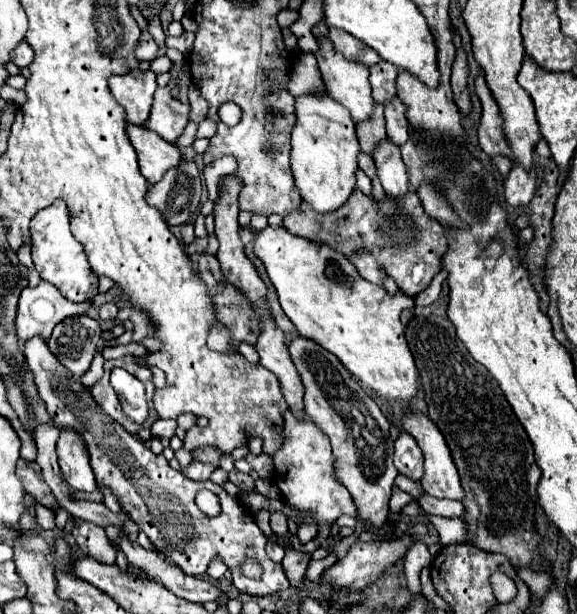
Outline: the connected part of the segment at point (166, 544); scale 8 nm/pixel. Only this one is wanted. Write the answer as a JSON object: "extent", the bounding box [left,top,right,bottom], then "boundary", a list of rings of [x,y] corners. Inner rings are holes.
{"extent":[25,337,289,597],"boundary":[[[31,337],[25,343],[25,357],[29,369],[35,373],[35,383],[39,387],[39,395],[47,405],[47,413],[53,417],[57,427],[71,427],[83,435],[91,455],[91,467],[95,471],[97,483],[107,487],[123,513],[127,513],[139,529],[151,539],[151,543],[175,565],[183,569],[187,575],[203,575],[207,565],[219,557],[233,573],[233,583],[239,593],[251,597],[265,597],[277,591],[289,589],[289,579],[285,577],[283,565],[275,563],[265,553],[267,537],[257,527],[253,515],[245,511],[239,497],[225,493],[221,485],[213,481],[193,481],[183,473],[171,469],[169,461],[163,455],[155,455],[143,441],[135,435],[127,433],[115,419],[111,419],[91,397],[91,391],[81,385],[49,351],[47,341],[43,337]],[[139,467],[145,471],[145,479],[139,479]],[[199,489],[209,489],[219,497],[221,513],[209,519],[203,513],[193,517],[197,511],[195,495]],[[241,559],[255,559],[263,567],[261,579],[249,579],[241,573]]]}

